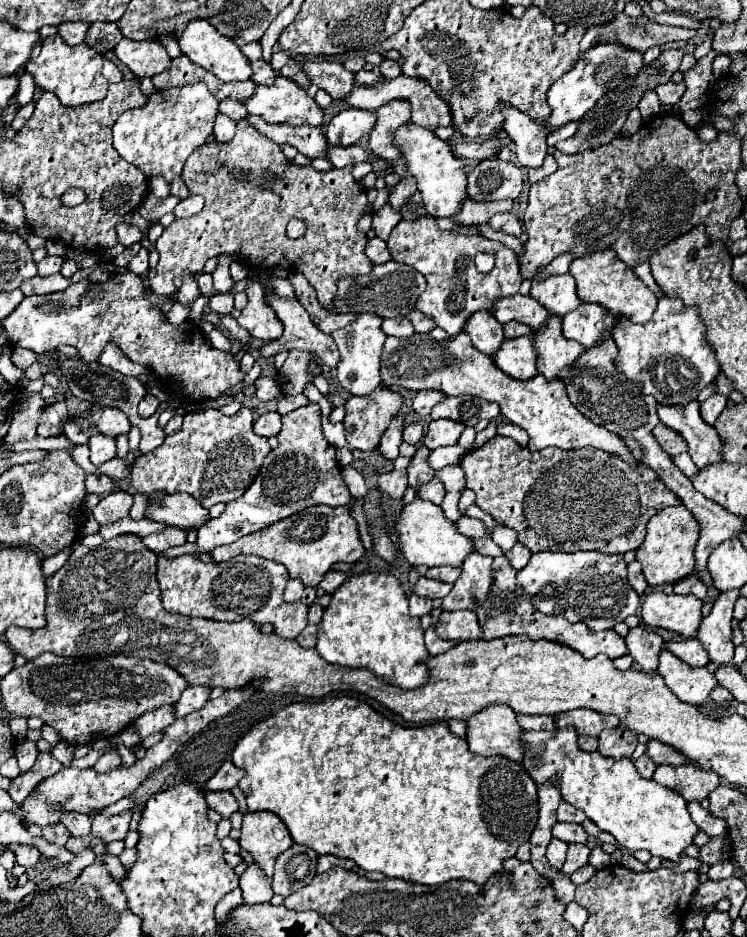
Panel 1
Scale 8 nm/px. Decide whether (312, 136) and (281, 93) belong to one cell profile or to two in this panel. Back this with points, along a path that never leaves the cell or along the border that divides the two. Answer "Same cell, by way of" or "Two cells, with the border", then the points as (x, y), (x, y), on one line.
Two cells, with the border (249, 114), (251, 116), (262, 117), (262, 119), (266, 121), (267, 124), (288, 124), (293, 126), (311, 125), (312, 127), (321, 127)

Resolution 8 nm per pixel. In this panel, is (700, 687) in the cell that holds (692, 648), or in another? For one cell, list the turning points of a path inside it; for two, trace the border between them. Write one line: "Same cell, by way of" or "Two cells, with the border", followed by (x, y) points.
Two cells, with the border (663, 648), (666, 648), (670, 653), (679, 657), (688, 665), (707, 667)

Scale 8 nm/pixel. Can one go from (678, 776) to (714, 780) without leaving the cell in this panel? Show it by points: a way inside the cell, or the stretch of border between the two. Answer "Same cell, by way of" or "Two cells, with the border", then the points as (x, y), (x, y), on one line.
Same cell, by way of (695, 777)

